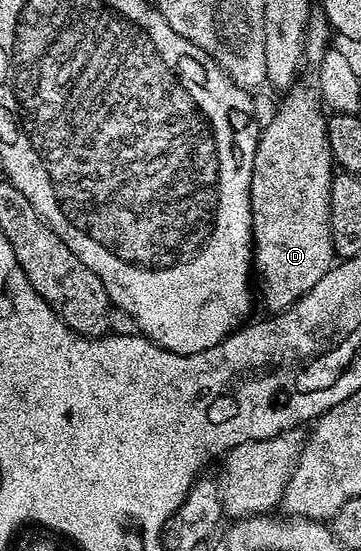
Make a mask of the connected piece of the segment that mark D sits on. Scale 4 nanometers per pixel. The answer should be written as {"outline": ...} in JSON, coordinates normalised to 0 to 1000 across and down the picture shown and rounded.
{"outline":[[[817,151],[778,171],[781,185],[759,214],[717,240],[709,289],[698,296],[693,381],[704,414],[701,486],[726,501],[726,532],[748,564],[806,561],[817,550],[931,477],[920,419],[914,417],[914,341],[931,319],[925,283],[909,267],[903,243],[906,200],[867,152]]]}

